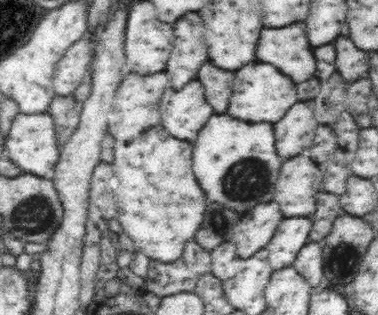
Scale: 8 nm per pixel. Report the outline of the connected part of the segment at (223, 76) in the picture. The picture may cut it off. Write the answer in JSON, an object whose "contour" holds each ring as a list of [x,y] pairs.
{"contour":[[[205,63],[199,71],[199,81],[205,87],[205,97],[213,105],[215,113],[227,111],[227,105],[231,101],[231,81],[233,81],[233,71],[223,71],[211,63]]]}

